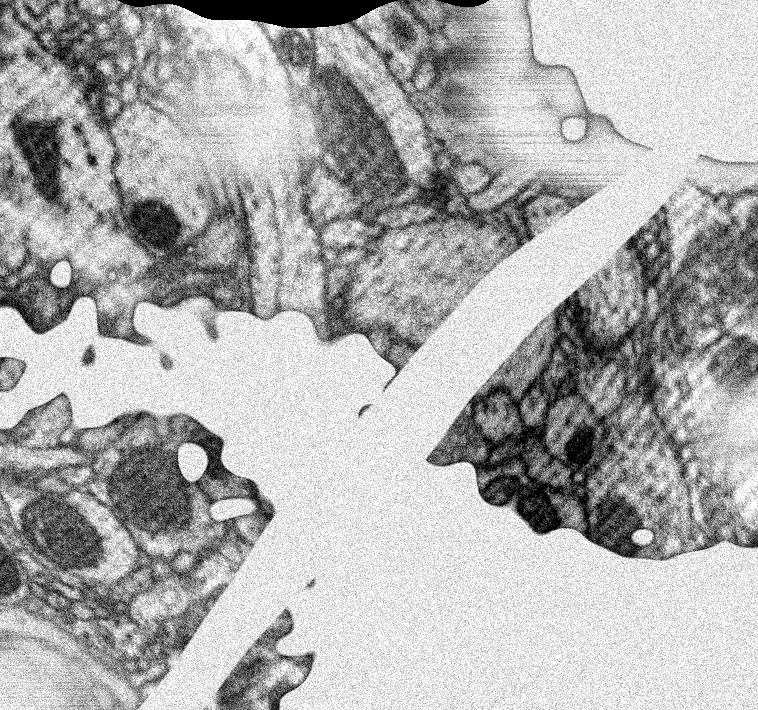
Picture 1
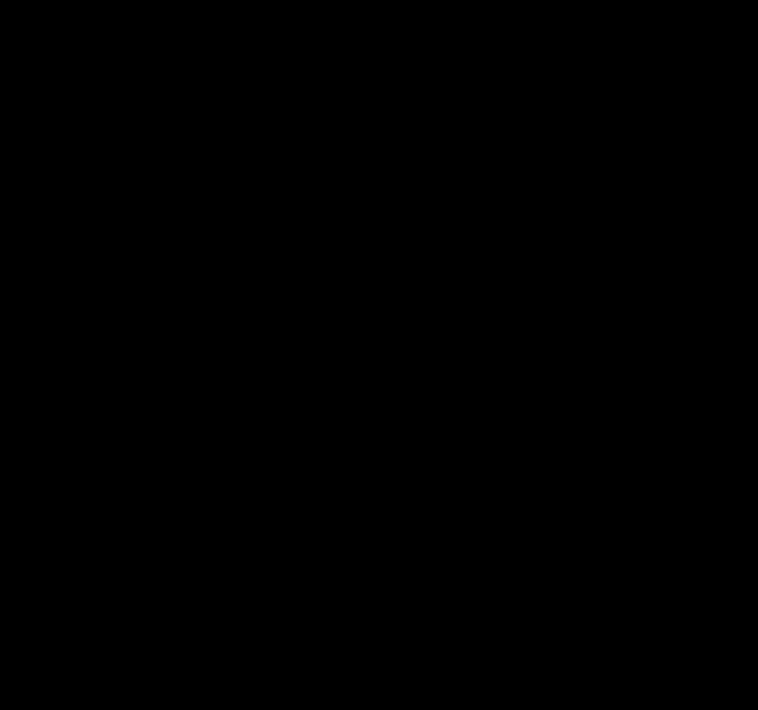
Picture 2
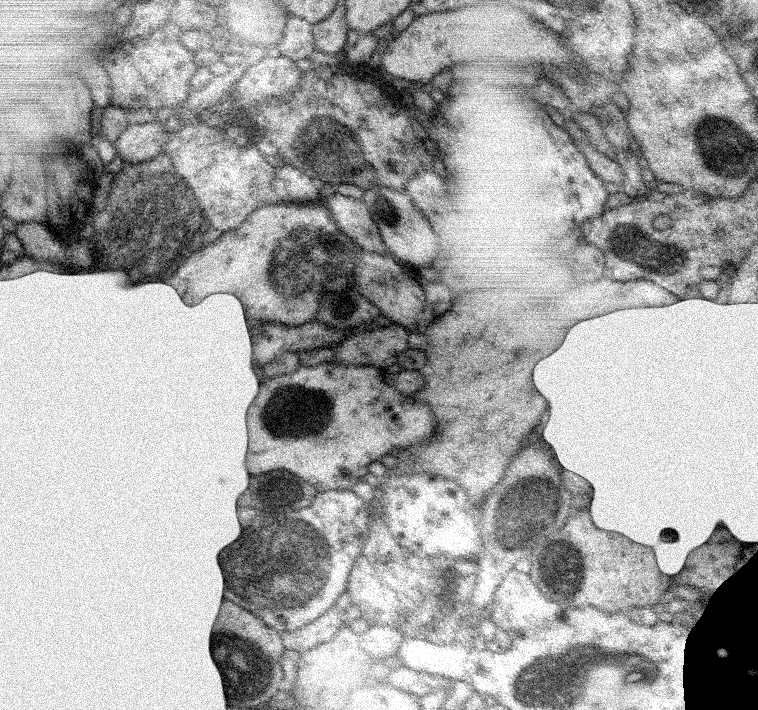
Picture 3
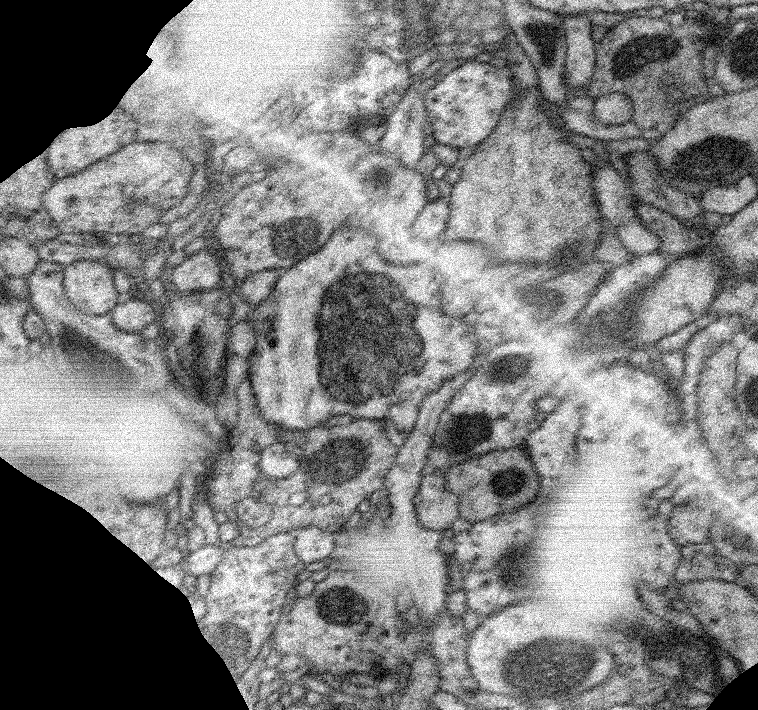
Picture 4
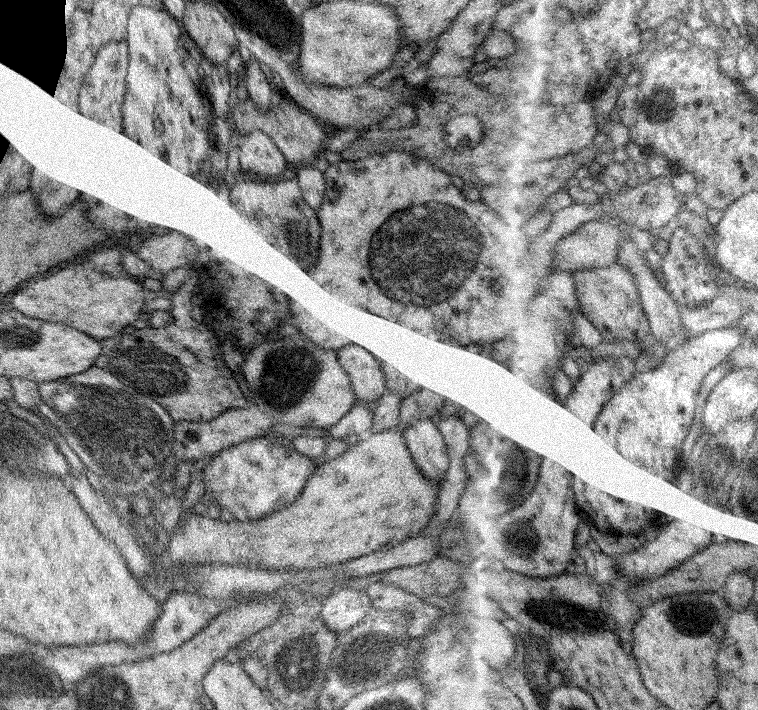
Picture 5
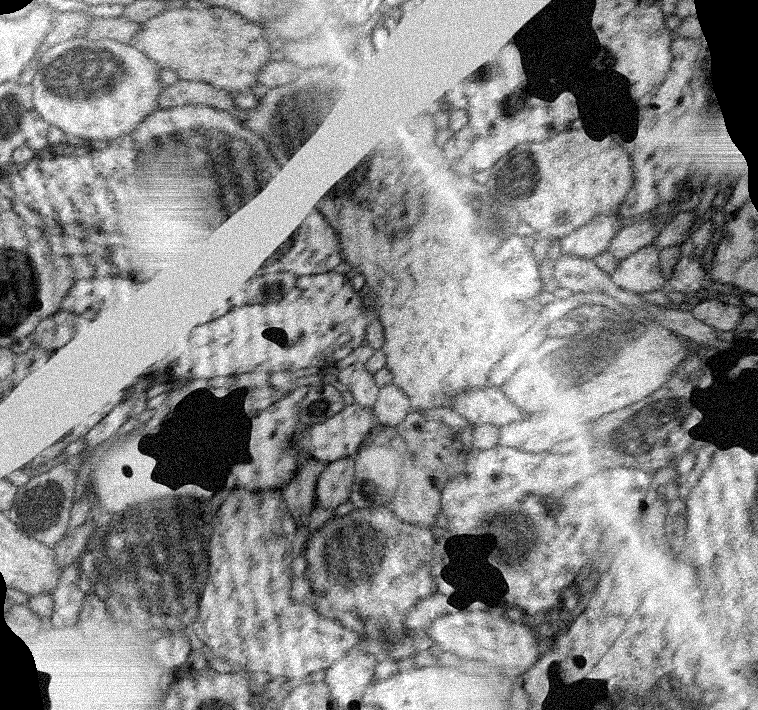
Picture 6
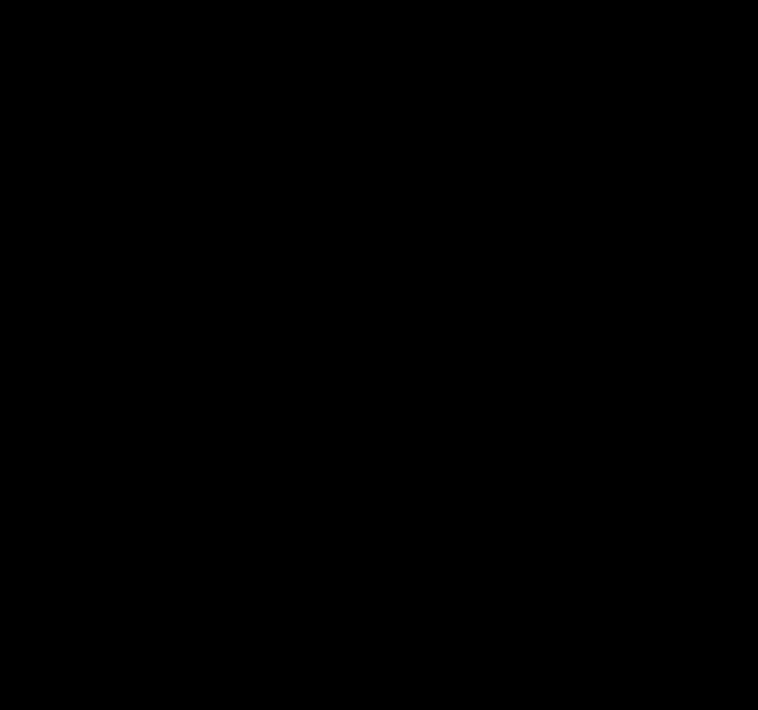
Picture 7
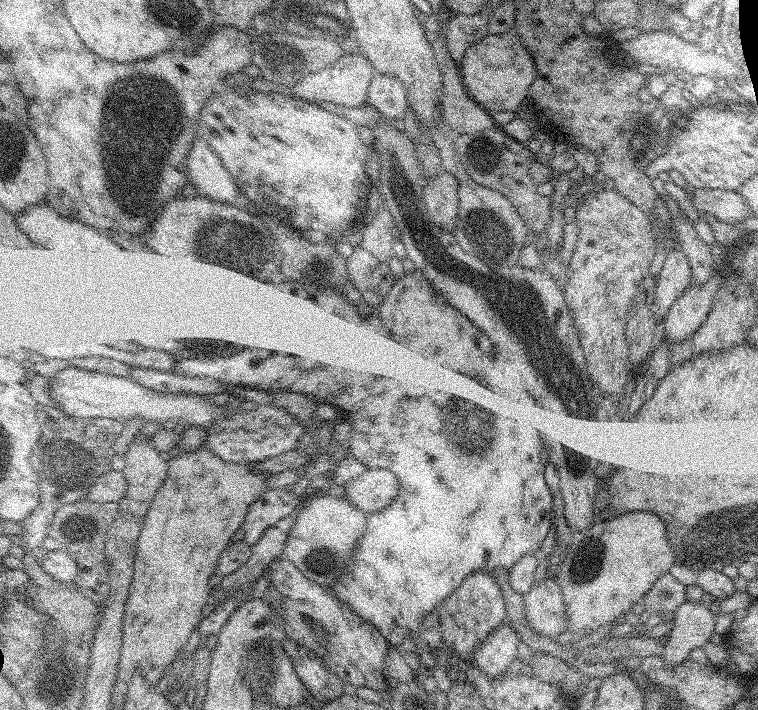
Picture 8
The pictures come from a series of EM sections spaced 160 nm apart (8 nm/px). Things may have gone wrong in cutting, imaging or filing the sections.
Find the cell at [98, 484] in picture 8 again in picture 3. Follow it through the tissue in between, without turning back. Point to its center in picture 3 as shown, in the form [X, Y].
[587, 265]

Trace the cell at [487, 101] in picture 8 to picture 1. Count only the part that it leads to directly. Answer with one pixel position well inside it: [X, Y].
[74, 534]

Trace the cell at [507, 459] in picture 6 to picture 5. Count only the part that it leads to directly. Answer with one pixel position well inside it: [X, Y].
[262, 476]

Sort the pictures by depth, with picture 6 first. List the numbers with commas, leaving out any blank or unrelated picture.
6, 3, 1, 4, 5, 8

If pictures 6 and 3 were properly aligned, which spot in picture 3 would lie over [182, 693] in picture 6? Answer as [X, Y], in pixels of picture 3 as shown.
[121, 96]

